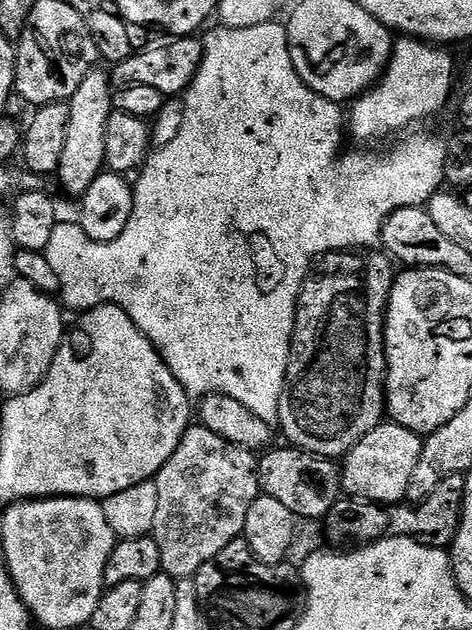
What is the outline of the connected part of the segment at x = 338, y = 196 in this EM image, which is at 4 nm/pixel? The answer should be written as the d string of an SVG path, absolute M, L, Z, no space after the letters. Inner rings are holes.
M272 21L243 30L233 30L222 25L216 28L216 31L202 36L203 61L182 100L184 115L179 123L179 132L160 151L155 149L148 154L147 162L138 172L139 180L134 180L133 217L129 217L125 233L108 243L98 243L88 237L78 222L59 221L53 229L53 237L49 237L45 254L49 266L57 273L58 294L64 308L72 307L75 313L82 313L92 311L95 307L103 307L106 303L120 307L133 321L133 325L137 325L137 329L141 329L141 333L145 333L147 340L159 350L165 365L187 390L188 396L228 395L233 397L233 401L241 401L241 405L245 405L249 413L261 417L261 421L275 425L279 422L279 406L287 380L287 362L291 360L295 310L299 304L303 283L311 274L313 264L332 251L378 248L385 221L393 213L397 213L397 209L426 207L427 202L445 183L447 143L435 135L408 134L403 137L408 139L400 138L400 143L384 155L362 155L359 151L352 155L342 155L339 150L343 147L343 131L345 135L344 108L342 111L339 108L342 106L336 100L326 99L324 95L305 85L293 65L286 26L282 22Z

